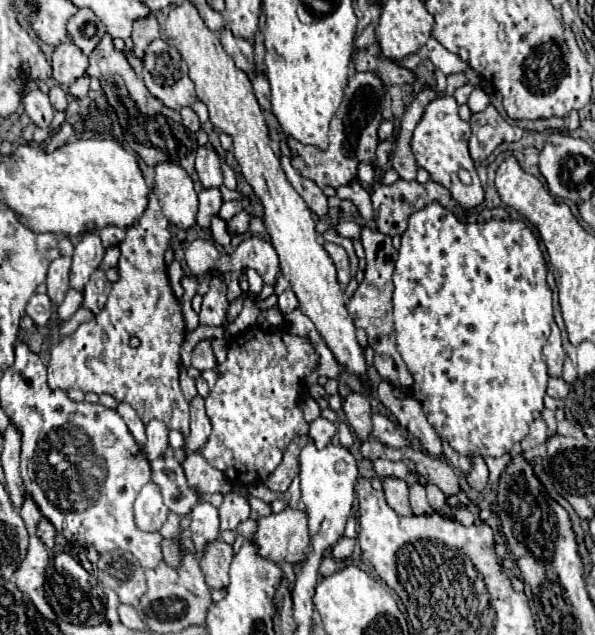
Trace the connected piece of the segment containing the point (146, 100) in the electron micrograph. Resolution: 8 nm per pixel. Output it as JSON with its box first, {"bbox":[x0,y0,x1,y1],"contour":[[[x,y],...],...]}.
{"bbox":[87,34,199,174],"contour":[[[105,34],[105,38],[91,52],[87,74],[95,74],[99,78],[105,98],[119,118],[125,142],[149,166],[155,166],[163,160],[171,160],[171,162],[181,164],[189,174],[195,170],[195,154],[199,148],[195,134],[191,130],[185,130],[185,126],[181,122],[181,114],[177,110],[167,108],[161,100],[157,100],[155,96],[149,94],[143,80],[137,78],[137,74],[129,66],[125,54],[115,50],[109,34]]]}

